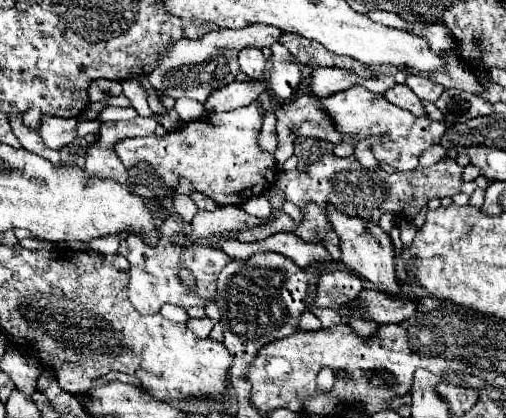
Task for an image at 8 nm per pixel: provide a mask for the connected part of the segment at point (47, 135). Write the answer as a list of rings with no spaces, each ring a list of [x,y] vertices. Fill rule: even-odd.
[[[42,118],[40,136],[46,146],[60,150],[62,146],[72,144],[78,138],[76,124],[76,118]]]

